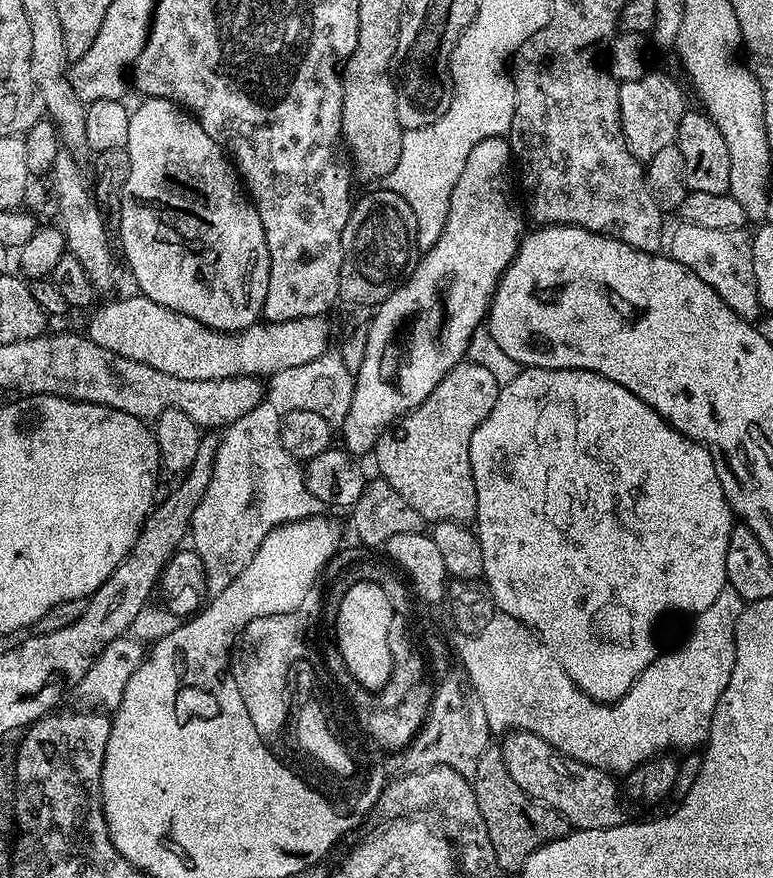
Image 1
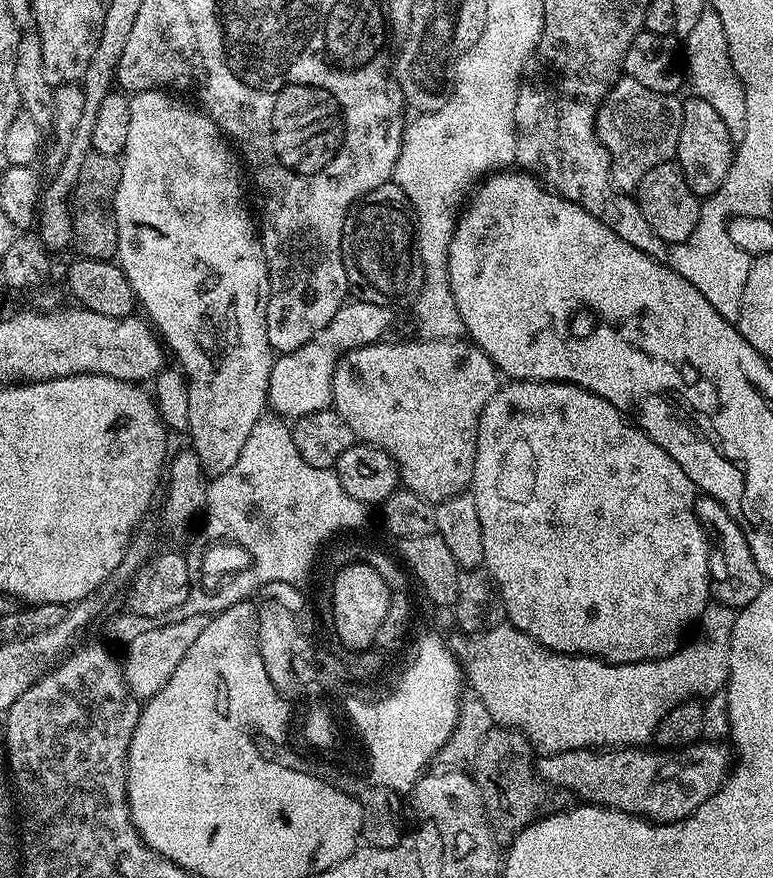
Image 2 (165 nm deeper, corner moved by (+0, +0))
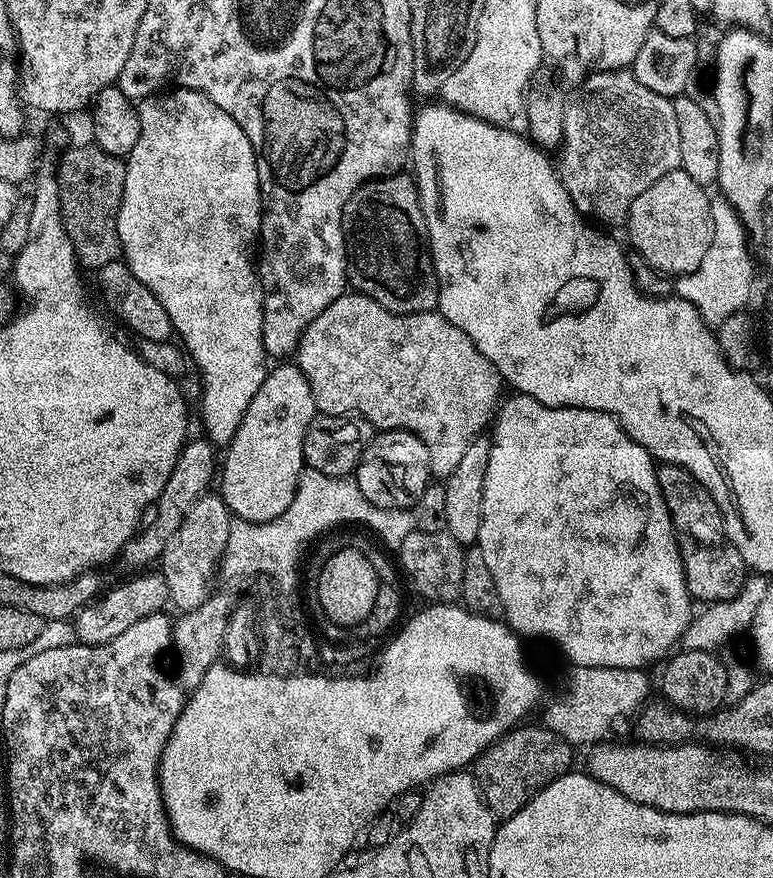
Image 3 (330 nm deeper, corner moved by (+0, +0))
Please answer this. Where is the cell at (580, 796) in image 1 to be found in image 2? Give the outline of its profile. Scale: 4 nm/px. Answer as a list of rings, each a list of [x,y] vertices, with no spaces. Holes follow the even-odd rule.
[[[697,742],[675,750],[657,750],[652,746],[611,750],[579,748],[573,752],[541,755],[535,761],[536,775],[545,784],[570,792],[577,801],[585,804],[597,804],[600,808],[615,808],[617,812],[639,816],[657,824],[673,824],[696,813],[698,806],[702,806],[702,802],[710,799],[724,785],[734,764],[733,753],[727,747],[724,749],[724,746],[720,742]]]

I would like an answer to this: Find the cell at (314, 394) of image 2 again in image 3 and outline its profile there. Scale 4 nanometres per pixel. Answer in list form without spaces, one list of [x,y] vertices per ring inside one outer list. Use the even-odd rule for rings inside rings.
[[[282,362],[278,367],[276,365],[269,369],[266,379],[262,382],[261,389],[258,393],[254,394],[254,399],[250,402],[250,406],[247,407],[246,414],[243,415],[242,422],[239,423],[238,430],[235,432],[234,438],[226,446],[225,452],[226,456],[222,458],[222,463],[220,466],[220,479],[218,488],[220,484],[220,495],[224,500],[224,504],[227,505],[229,511],[237,518],[246,521],[252,521],[255,524],[260,524],[263,521],[272,521],[276,517],[280,517],[282,513],[285,512],[287,506],[290,506],[290,502],[293,501],[293,496],[296,493],[297,482],[302,473],[305,462],[304,462],[304,442],[306,436],[306,430],[310,426],[310,422],[318,414],[316,410],[316,403],[314,402],[312,391],[310,390],[309,383],[306,382],[305,375],[302,374],[299,365],[292,362]]]

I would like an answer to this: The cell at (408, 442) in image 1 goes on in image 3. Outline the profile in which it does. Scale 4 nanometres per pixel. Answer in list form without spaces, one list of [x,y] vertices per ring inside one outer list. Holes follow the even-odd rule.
[[[355,290],[345,291],[343,296],[330,302],[330,306],[326,306],[326,310],[322,310],[322,314],[318,314],[318,318],[314,318],[314,322],[310,322],[310,326],[306,326],[300,344],[296,347],[294,360],[299,365],[302,374],[305,375],[306,382],[309,383],[317,413],[325,416],[355,414],[361,420],[370,421],[373,429],[376,430],[405,428],[406,431],[422,438],[426,450],[430,450],[430,466],[432,467],[432,475],[436,478],[446,478],[450,474],[454,474],[454,470],[458,467],[459,460],[466,454],[470,442],[477,440],[489,427],[490,421],[502,400],[502,395],[500,396],[500,388],[502,389],[500,371],[490,362],[490,358],[486,358],[486,354],[482,354],[478,350],[478,346],[474,346],[474,342],[470,342],[470,338],[466,338],[466,334],[462,330],[458,330],[458,326],[454,326],[454,322],[450,322],[436,310],[407,314],[391,312],[383,308],[378,302],[374,302],[374,298],[364,296]]]

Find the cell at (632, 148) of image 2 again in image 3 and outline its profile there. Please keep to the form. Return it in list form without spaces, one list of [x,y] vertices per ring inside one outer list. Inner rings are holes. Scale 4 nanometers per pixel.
[[[621,70],[593,72],[584,79],[584,83],[567,104],[562,112],[564,138],[558,149],[558,171],[562,186],[566,194],[570,194],[577,210],[589,221],[599,222],[601,225],[623,225],[628,219],[628,211],[634,198],[638,198],[642,190],[654,186],[654,182],[658,182],[662,174],[670,174],[680,167],[678,118],[674,118],[672,100],[642,86],[642,82],[638,82],[631,71]]]

